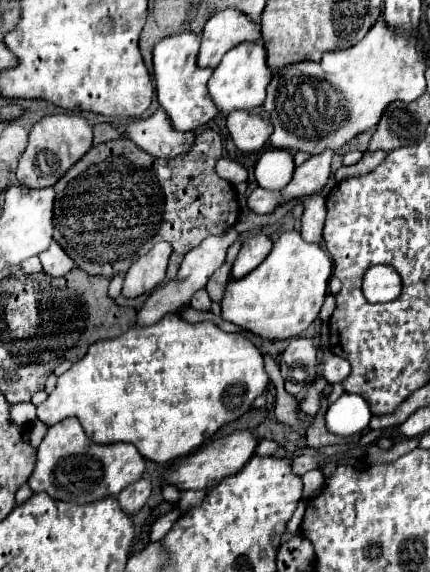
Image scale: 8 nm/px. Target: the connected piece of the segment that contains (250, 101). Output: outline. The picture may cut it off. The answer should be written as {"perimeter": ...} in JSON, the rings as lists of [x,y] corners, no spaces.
{"perimeter":[[[246,41],[224,55],[224,59],[214,69],[214,75],[208,81],[208,91],[222,113],[230,113],[234,109],[254,109],[264,103],[270,77],[272,71],[266,65],[266,49],[262,41]]]}

